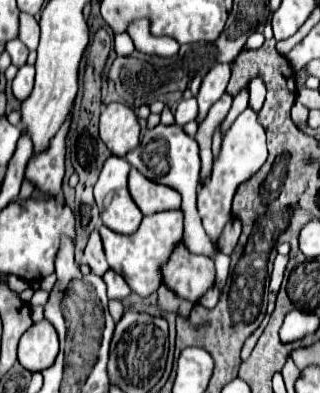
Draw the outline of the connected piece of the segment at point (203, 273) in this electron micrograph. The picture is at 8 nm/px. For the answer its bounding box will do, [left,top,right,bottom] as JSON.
[163,240,215,304]

